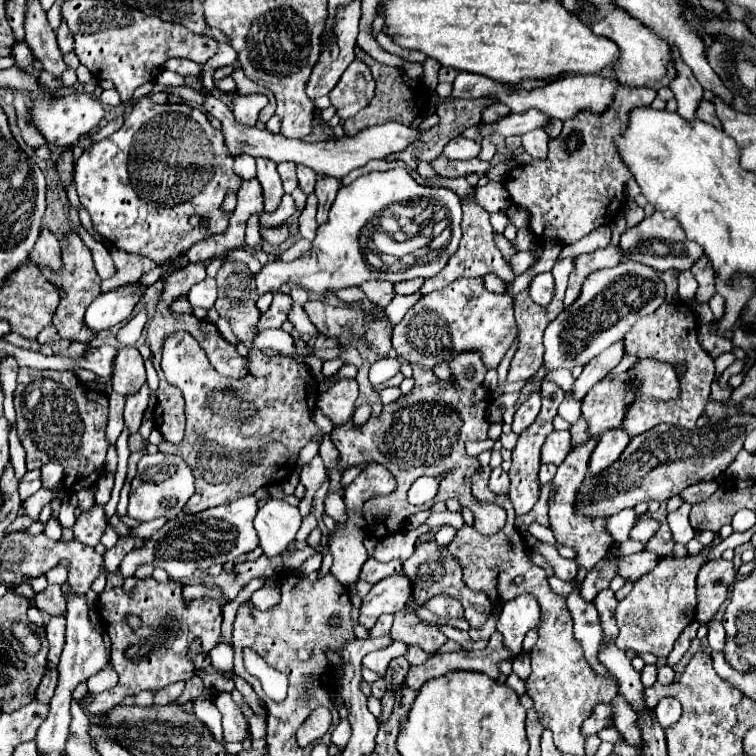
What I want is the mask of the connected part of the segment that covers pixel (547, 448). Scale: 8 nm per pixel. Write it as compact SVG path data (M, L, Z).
M554 430L542 446L542 462L552 462L552 464L560 466L560 462L564 462L564 458L572 450L572 442L568 442L568 438L570 438L568 430L564 430L564 432Z

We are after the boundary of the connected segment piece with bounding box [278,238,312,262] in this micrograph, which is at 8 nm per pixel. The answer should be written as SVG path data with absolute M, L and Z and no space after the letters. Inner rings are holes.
M301 238L296 242L295 245L290 247L290 250L286 250L286 252L282 252L280 256L278 256L278 262L280 261L292 261L292 258L299 258L304 254L308 254L311 248L311 242L304 238Z

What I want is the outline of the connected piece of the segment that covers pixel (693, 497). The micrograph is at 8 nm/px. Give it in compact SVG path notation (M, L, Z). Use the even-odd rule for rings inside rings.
M700 482L696 486L688 486L688 490L682 490L680 496L684 498L684 502L690 502L690 504L696 504L704 498L710 498L712 492L718 488L716 482Z

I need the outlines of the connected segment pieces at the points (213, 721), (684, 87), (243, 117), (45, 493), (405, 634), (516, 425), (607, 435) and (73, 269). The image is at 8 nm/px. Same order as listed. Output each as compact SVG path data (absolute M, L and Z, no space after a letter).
M204 692L202 696L198 696L194 700L194 714L198 716L198 720L202 720L208 726L208 730L212 732L212 736L217 742L224 743L222 718L220 718L218 708L214 706L210 692Z
M672 50L672 52L674 52L674 66L678 70L678 78L672 80L670 90L674 92L674 98L678 102L678 114L686 122L694 122L698 104L702 100L702 86L696 82L692 70L688 70L688 66L682 64L678 52L676 50Z
M234 94L234 102L232 102L232 112L236 122L244 124L244 126L256 126L258 120L258 112L268 104L268 98L262 94L252 94L252 96L240 96Z
M60 482L56 488L52 488L50 490L46 490L41 488L36 494L32 494L28 500L24 500L22 502L22 508L24 508L24 512L26 512L26 516L30 516L34 522L38 522L38 516L40 516L40 510L50 502L61 494L63 489L63 483Z
M410 604L408 610L396 612L390 638L398 640L398 642L404 642L404 644L416 644L424 652L434 654L446 644L448 638L444 634L440 634L434 626L418 620L414 608L416 608L416 604Z
M530 392L530 396L520 404L520 408L514 414L514 422L512 422L512 430L516 434L520 434L522 430L526 430L538 416L540 412L540 392Z
M614 428L614 430L604 432L598 440L596 450L590 456L588 474L604 472L612 462L616 462L616 458L620 458L620 454L628 446L628 442L630 442L630 438L622 428Z
M74 232L68 234L66 246L62 246L62 260L64 260L64 270L60 274L54 274L54 272L42 268L44 278L48 278L52 284L66 290L66 298L60 300L60 306L56 308L52 324L56 326L60 338L74 340L74 342L92 342L96 338L96 334L86 328L84 312L86 312L86 306L90 306L90 302L100 296L100 276L98 276L98 272L94 268L90 250L84 246L84 242L80 240L78 234L74 234Z

